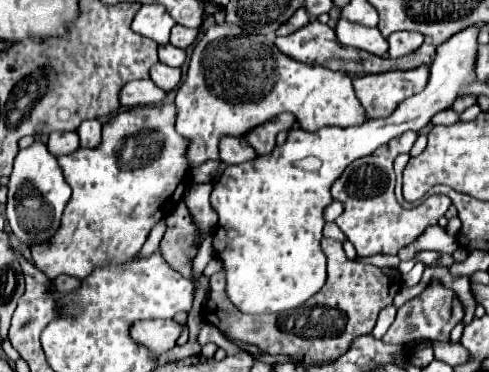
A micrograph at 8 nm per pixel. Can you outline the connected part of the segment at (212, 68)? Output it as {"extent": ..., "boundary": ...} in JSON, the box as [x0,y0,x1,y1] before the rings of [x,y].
{"extent":[177,24,365,168],"boundary":[[[213,24],[207,28],[203,38],[195,44],[187,78],[177,90],[177,132],[191,140],[189,146],[189,162],[191,168],[197,168],[205,160],[217,160],[219,158],[219,140],[223,136],[245,136],[249,130],[277,118],[283,112],[291,112],[299,126],[309,132],[317,132],[325,126],[357,126],[363,124],[365,112],[355,98],[351,76],[345,72],[335,72],[323,66],[311,66],[301,64],[277,50],[273,44],[273,38],[261,36],[261,34],[249,34],[241,30],[237,24]]]}

